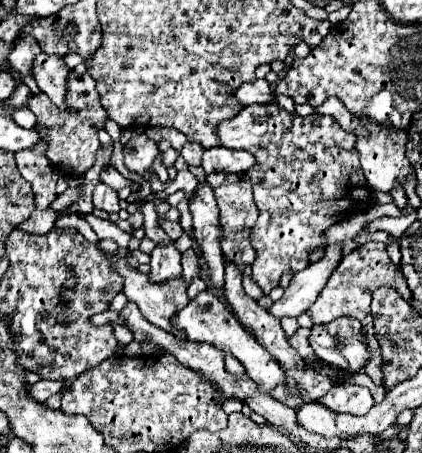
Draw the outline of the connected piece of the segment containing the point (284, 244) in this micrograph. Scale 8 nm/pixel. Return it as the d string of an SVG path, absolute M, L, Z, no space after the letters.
M276 103L270 105L250 105L244 107L234 119L226 119L218 123L216 135L224 147L246 149L256 157L256 165L246 175L252 181L254 203L260 211L256 225L250 231L252 247L256 249L256 261L252 263L252 279L254 283L268 295L274 287L278 287L280 277L286 271L302 271L308 263L308 251L320 247L324 243L324 229L332 223L342 221L348 213L364 211L372 203L370 189L366 187L366 179L362 169L358 167L358 151L356 151L356 135L346 133L338 123L328 115L308 115L298 117L288 113Z

